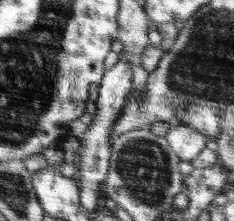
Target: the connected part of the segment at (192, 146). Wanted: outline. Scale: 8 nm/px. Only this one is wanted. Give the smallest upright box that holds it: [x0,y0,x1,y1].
[165,124,210,162]

